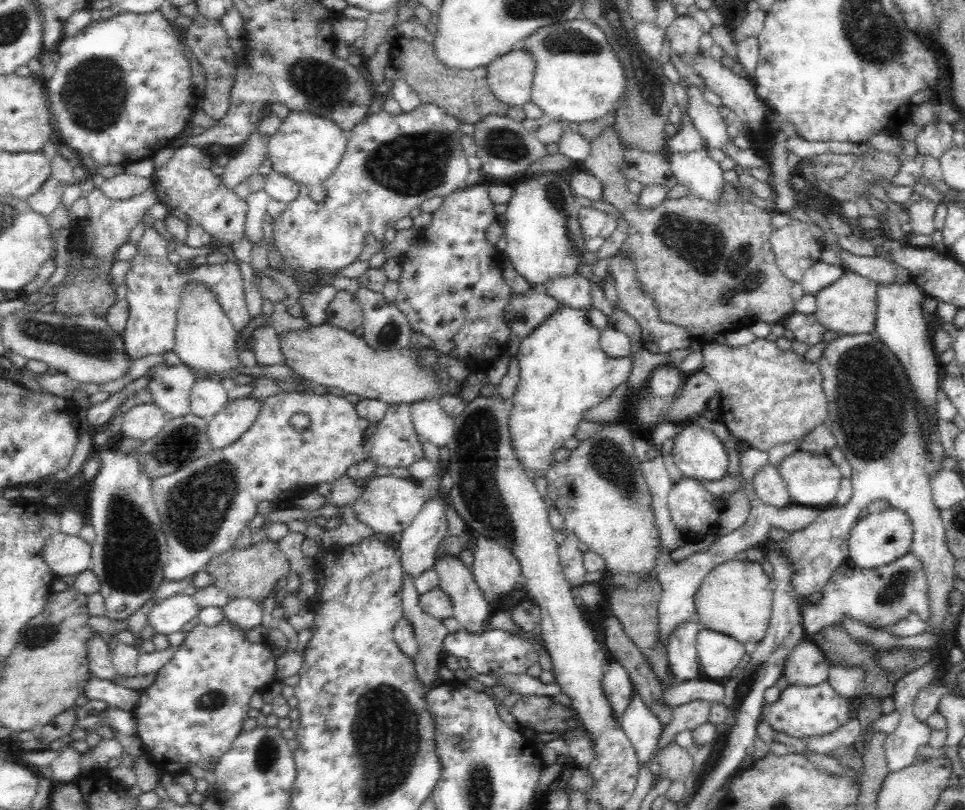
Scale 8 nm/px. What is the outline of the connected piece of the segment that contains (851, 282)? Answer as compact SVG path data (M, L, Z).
M846 270L836 282L815 294L816 310L813 313L818 322L828 331L833 330L844 335L872 332L875 330L876 322L877 285L876 281L860 276L857 272Z

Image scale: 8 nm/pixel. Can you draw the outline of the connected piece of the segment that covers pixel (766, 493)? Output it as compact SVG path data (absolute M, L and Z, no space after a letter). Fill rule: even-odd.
M766 464L754 476L754 490L762 503L778 508L785 508L793 504L779 470L770 464Z

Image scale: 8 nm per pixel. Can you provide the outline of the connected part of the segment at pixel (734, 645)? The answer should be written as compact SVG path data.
M702 628L697 634L697 657L702 672L710 678L728 676L746 653L744 644L722 632Z

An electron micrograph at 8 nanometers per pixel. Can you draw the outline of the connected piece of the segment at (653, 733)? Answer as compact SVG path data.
M633 682L632 685L634 685L634 694L619 724L631 740L632 746L637 750L639 763L644 766L649 763L650 756L658 744L663 725L648 709L637 691L637 686Z

